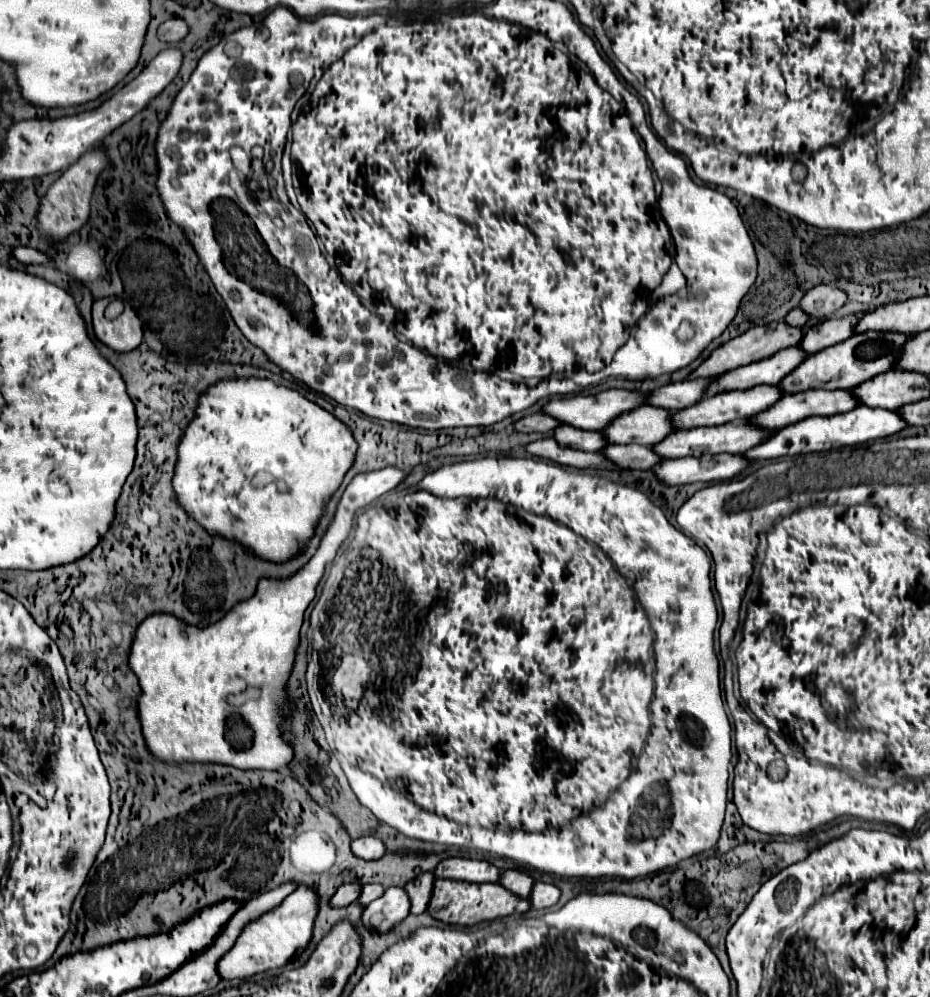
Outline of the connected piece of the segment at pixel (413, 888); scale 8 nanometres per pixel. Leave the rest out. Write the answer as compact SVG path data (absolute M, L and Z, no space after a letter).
M420 873L416 879L412 879L404 889L408 891L410 897L410 913L420 915L426 911L426 907L430 905L430 897L432 897L432 887L434 887L434 873Z

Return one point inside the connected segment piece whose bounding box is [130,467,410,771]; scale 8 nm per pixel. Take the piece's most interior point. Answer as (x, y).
(189, 677)

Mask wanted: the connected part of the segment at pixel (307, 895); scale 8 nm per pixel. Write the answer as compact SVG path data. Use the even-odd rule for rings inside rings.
M300 885L292 895L288 895L288 899L284 899L280 907L248 923L248 927L244 927L232 951L228 951L224 959L220 959L220 975L224 979L246 979L256 973L290 963L302 949L308 947L312 939L314 921L318 915L318 903L320 903L320 895L316 893L316 889L308 885Z

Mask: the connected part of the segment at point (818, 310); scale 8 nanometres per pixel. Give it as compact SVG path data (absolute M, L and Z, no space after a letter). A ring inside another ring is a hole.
M818 285L810 289L804 299L800 301L800 307L810 315L810 319L826 319L834 315L840 307L844 307L848 295L842 289L834 289L830 285Z

